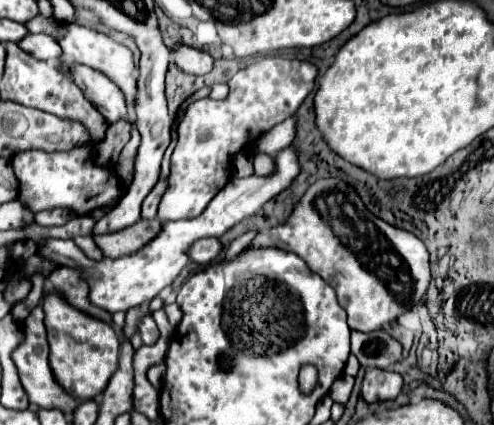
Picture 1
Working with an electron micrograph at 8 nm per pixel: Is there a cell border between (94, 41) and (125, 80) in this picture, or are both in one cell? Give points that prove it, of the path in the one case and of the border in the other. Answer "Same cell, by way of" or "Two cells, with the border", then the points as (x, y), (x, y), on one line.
Same cell, by way of (110, 59)

